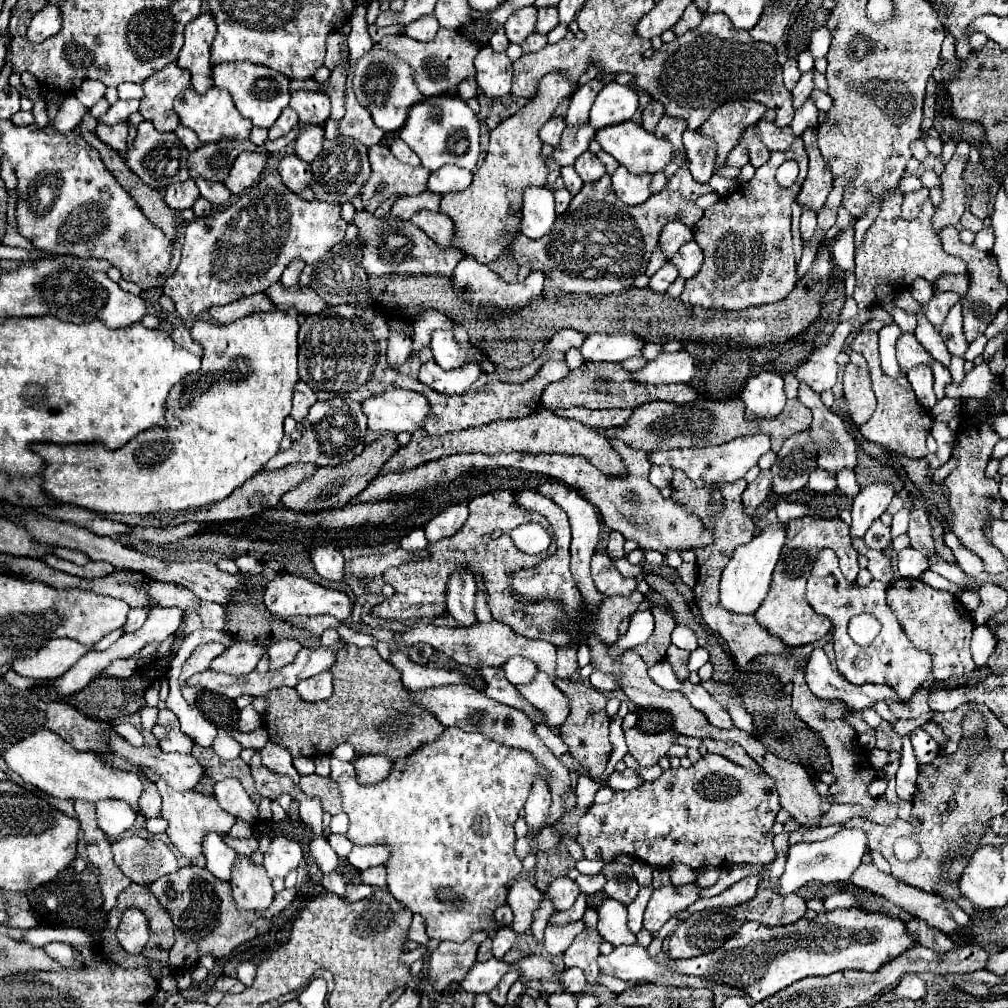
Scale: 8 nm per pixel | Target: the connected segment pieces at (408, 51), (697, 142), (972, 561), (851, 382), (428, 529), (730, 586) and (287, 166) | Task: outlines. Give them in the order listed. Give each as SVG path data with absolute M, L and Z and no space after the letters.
M439 28L437 36L431 42L419 42L419 40L409 38L407 34L389 34L389 36L383 36L379 44L385 46L385 50L397 54L401 60L411 64L413 78L415 78L421 94L425 94L425 96L443 94L449 88L459 86L463 80L475 78L473 58L477 56L479 46L475 42L467 40L467 36L461 30Z
M685 130L683 144L687 150L689 170L697 182L709 182L715 168L717 146L709 136L703 136L699 130Z
M945 532L943 534L943 540L945 544L951 548L953 556L955 556L955 562L959 564L959 568L969 574L969 576L979 576L983 572L983 562L981 558L977 558L971 550L965 550L965 546L961 546L961 542L957 542L957 536L953 532Z
M851 352L851 360L843 372L843 394L853 404L853 416L865 416L865 422L873 416L875 394L871 388L871 376L867 362L861 354Z
M457 504L457 506L449 506L447 510L443 510L441 514L437 514L433 520L427 522L425 526L425 534L429 542L437 542L443 538L453 536L455 532L461 530L461 526L467 520L467 504Z
M769 524L757 536L753 536L753 542L735 548L733 558L729 560L721 576L721 606L737 614L753 614L757 606L761 606L761 600L767 596L767 590L771 586L773 568L785 546L785 534L785 524Z
M285 156L281 162L279 162L279 168L277 168L279 176L283 178L285 186L291 190L291 192L301 192L305 190L311 180L313 180L313 172L311 172L311 166L301 162L301 158L297 156Z

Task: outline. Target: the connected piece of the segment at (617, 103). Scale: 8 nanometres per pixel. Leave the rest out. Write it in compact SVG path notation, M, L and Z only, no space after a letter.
M609 82L595 98L589 122L595 130L603 126L613 126L631 120L637 112L639 96L631 86L621 86L619 82Z

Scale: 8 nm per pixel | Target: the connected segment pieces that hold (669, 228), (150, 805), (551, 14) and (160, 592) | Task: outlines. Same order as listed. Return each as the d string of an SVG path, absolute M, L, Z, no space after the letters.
M675 220L675 222L669 222L663 230L661 230L661 236L659 236L659 244L661 244L661 252L667 256L667 260L671 260L677 250L685 244L693 240L693 232L689 226L685 226L683 222Z
M149 782L149 790L141 796L141 814L145 818L157 818L161 814L161 796L157 794L155 782Z
M541 8L541 10L537 12L537 32L539 32L539 34L551 32L557 24L559 24L557 8Z
M147 582L143 586L147 594L159 602L159 606L179 606L183 612L197 612L199 610L199 598L191 594L191 590L181 588L177 584L163 584L163 582Z

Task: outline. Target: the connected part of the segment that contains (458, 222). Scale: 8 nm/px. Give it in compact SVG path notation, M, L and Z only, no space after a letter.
M549 72L545 78L541 78L541 84L537 86L537 92L529 104L491 130L489 152L483 164L475 170L475 180L471 186L461 192L443 194L441 212L455 222L455 246L469 256L475 256L481 264L495 260L519 232L523 190L529 186L545 186L547 166L541 154L543 142L539 138L539 130L553 116L559 102L573 92L575 86L561 72Z

